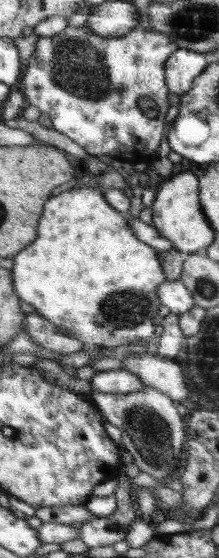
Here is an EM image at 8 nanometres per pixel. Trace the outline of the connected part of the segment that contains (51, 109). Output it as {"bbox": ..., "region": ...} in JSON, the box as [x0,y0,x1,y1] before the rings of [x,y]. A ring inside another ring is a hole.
{"bbox":[19,26,180,166],"region":[[[137,26],[132,32],[120,37],[101,37],[92,33],[87,27],[65,30],[54,36],[39,37],[31,57],[30,66],[25,69],[24,77],[19,83],[19,90],[25,96],[27,106],[35,106],[40,112],[51,118],[52,128],[65,134],[82,146],[93,157],[116,159],[137,166],[151,163],[159,148],[165,132],[165,114],[169,110],[169,90],[165,86],[168,58],[180,45],[169,35],[156,31],[147,32]],[[147,96],[155,100],[158,114],[155,118],[145,118],[137,108],[137,100]]]}

